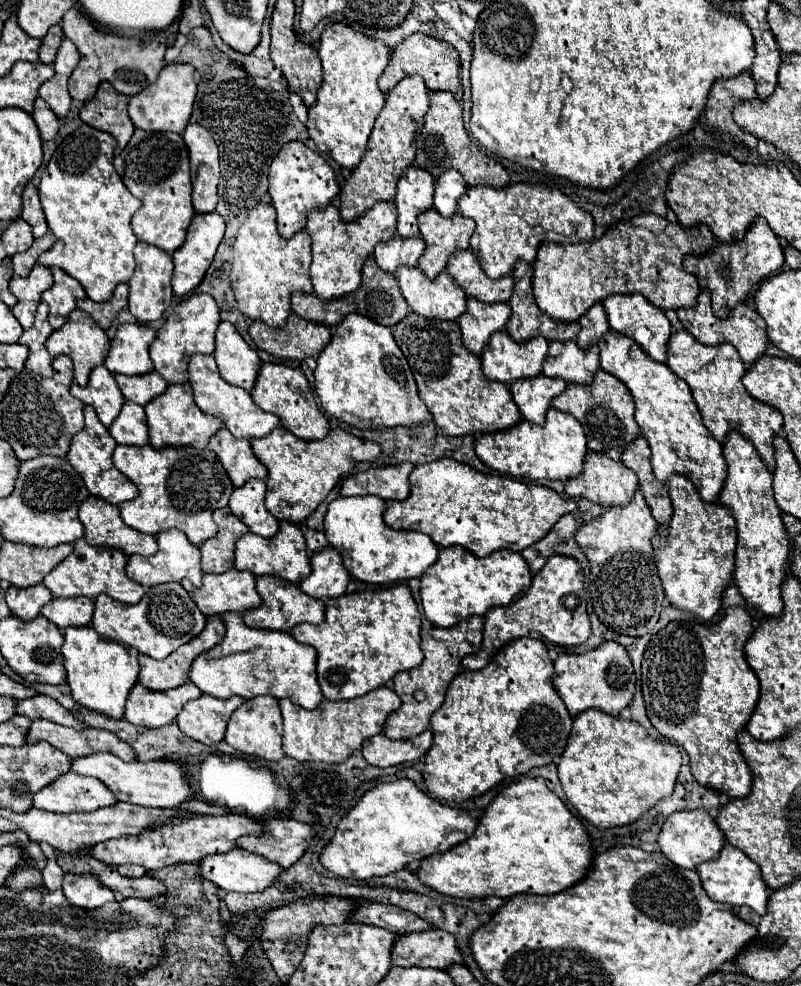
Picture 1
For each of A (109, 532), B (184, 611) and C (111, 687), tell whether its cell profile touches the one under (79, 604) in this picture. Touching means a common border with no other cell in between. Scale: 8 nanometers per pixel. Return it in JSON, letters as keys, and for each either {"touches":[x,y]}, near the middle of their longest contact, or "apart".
{"A":"apart","B":{"touches":[93,611]},"C":{"touches":[76,626]}}

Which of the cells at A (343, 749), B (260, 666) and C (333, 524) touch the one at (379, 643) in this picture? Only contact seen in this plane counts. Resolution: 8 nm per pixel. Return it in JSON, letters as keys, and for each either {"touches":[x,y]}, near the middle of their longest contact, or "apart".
{"A":{"touches":[359,696]},"B":{"touches":[316,661]},"C":{"touches":[388,584]}}

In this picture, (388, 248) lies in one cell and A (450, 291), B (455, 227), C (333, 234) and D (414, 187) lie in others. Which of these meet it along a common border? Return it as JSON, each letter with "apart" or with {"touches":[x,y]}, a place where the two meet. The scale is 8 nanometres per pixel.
{"A":{"touches":[405,266]},"B":{"touches":[424,249]},"C":{"touches":[382,242]},"D":{"touches":[406,238]}}

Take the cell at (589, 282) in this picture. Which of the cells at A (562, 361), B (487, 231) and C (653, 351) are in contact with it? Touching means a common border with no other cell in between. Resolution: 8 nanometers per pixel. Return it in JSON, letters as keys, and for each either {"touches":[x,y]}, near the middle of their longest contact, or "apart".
{"A":"apart","B":{"touches":[559,243]},"C":{"touches":[636,293]}}

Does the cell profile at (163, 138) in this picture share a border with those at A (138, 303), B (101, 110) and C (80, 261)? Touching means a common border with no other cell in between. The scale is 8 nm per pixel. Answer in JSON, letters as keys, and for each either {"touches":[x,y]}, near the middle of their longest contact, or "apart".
{"A":{"touches":[155,247]},"B":{"touches":[127,143]},"C":{"touches":[131,193]}}

